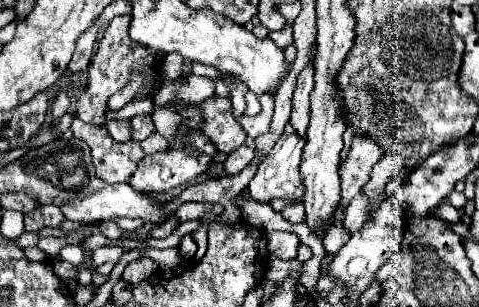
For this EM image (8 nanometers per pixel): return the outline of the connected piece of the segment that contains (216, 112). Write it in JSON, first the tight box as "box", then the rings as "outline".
{"box":[200,97,246,153],"outline":[[[210,97],[200,103],[204,111],[204,127],[202,133],[210,137],[210,141],[216,145],[220,153],[232,153],[240,145],[244,145],[246,135],[242,133],[242,127],[236,123],[232,115],[232,103],[224,97]]]}

